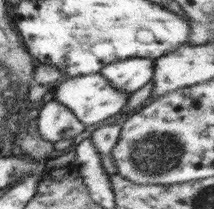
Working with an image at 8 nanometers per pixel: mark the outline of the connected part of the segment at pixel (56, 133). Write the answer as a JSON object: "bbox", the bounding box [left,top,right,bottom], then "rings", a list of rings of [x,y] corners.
{"bbox":[36,97,88,144],"rings":[[[47,97],[36,109],[38,131],[46,141],[53,144],[60,139],[74,138],[88,129],[69,107],[59,101]]]}

